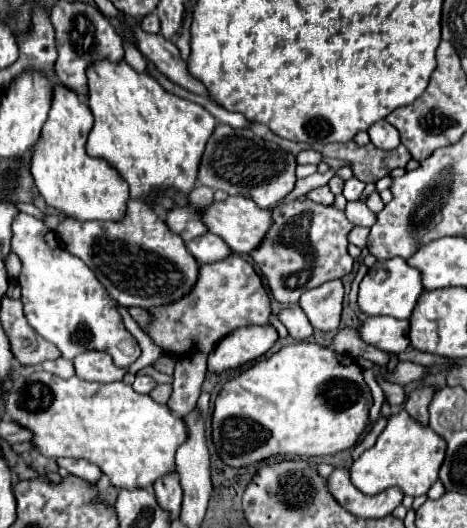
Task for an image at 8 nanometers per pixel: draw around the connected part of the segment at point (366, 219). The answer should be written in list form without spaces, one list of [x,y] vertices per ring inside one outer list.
[[[349,201],[345,207],[345,215],[353,225],[361,225],[361,227],[373,227],[377,219],[377,215],[371,209],[367,209],[367,205],[361,201]]]

